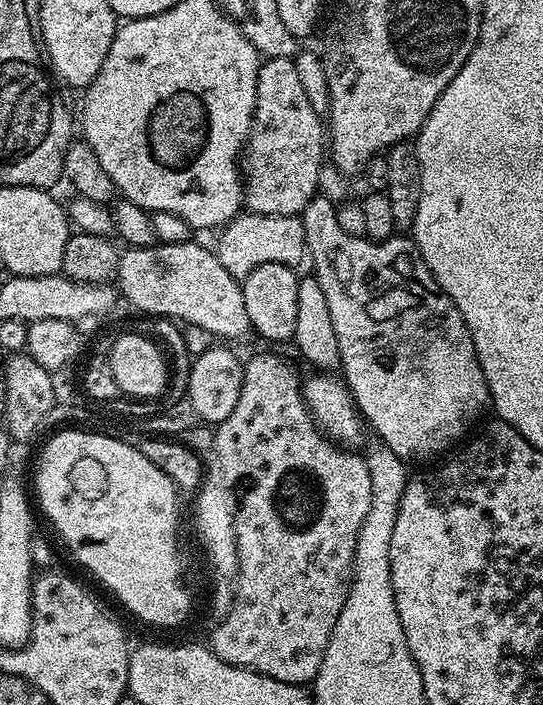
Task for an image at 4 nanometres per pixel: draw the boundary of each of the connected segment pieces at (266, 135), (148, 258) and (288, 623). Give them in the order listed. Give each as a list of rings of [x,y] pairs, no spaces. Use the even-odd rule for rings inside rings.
[[[270,56],[258,70],[252,128],[238,163],[242,173],[243,207],[258,214],[299,216],[321,191],[320,171],[326,168],[326,124],[310,106],[298,78],[295,59]]]
[[[156,242],[151,247],[129,247],[121,251],[120,265],[117,266],[115,279],[118,292],[140,312],[149,312],[152,316],[177,316],[181,325],[193,324],[208,330],[214,338],[236,338],[249,334],[252,327],[246,316],[246,302],[242,302],[241,281],[222,266],[222,262],[211,247],[203,248],[200,244],[162,244]]]
[[[260,352],[257,356],[247,357],[244,365],[244,381],[242,382],[242,394],[238,398],[238,406],[234,406],[234,411],[231,412],[230,418],[226,418],[221,424],[215,425],[214,442],[214,460],[220,463],[220,472],[225,477],[236,480],[238,485],[242,486],[242,495],[239,497],[239,504],[236,512],[236,536],[237,536],[237,554],[238,562],[240,563],[240,572],[237,575],[235,596],[233,598],[233,609],[230,610],[230,614],[227,615],[226,620],[220,624],[215,625],[211,630],[212,641],[210,641],[210,647],[214,654],[218,654],[218,658],[222,658],[222,662],[232,664],[236,668],[249,668],[255,672],[261,672],[264,676],[270,678],[278,678],[278,682],[290,682],[291,684],[298,684],[301,686],[311,685],[315,680],[318,670],[322,666],[322,658],[326,654],[326,646],[330,642],[330,634],[334,630],[334,622],[338,622],[338,614],[342,614],[342,606],[346,606],[346,598],[348,597],[348,591],[352,585],[352,563],[354,562],[354,546],[358,542],[358,530],[362,530],[362,522],[366,522],[366,514],[370,510],[370,470],[366,466],[364,456],[359,451],[349,450],[347,447],[341,446],[339,443],[333,442],[320,431],[317,423],[312,418],[312,413],[304,404],[304,394],[302,391],[301,377],[296,377],[296,372],[283,360],[280,356],[275,356],[272,352]]]

